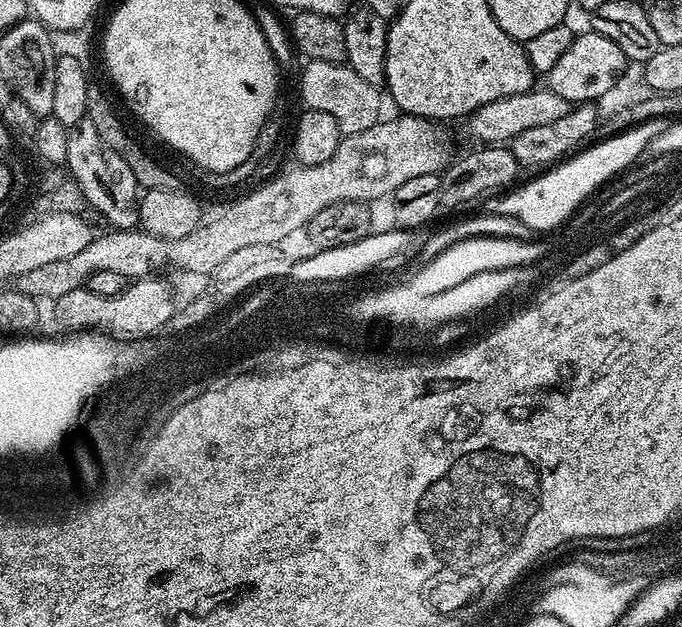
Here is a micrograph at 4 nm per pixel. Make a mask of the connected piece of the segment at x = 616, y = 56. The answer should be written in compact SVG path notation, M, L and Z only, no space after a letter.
M591 30L573 35L570 47L562 58L546 74L546 87L554 94L566 98L572 105L600 102L600 99L615 86L624 72L626 61L622 50L602 34Z

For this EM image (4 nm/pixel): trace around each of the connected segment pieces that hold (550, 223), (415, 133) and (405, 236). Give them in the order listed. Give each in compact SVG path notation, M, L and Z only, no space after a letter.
M610 138L601 139L599 144L595 144L577 151L575 155L563 162L533 175L536 177L529 184L522 185L523 183L521 183L519 186L505 191L499 198L493 199L496 201L493 202L491 211L495 215L523 224L528 230L537 228L540 232L548 232L551 228L560 228L565 223L565 213L576 205L577 200L581 200L581 196L584 196L585 192L600 182L600 174L610 174L610 162L608 162L610 160Z
M396 114L393 120L388 120L388 118L382 118L374 126L370 126L370 130L362 130L362 134L354 134L353 136L343 137L338 146L338 150L334 150L334 154L330 154L330 158L326 158L326 162L318 162L317 164L305 164L303 166L292 166L289 172L284 172L281 176L276 176L273 180L268 180L265 184L260 184L257 186L253 192L248 192L245 196L240 196L224 213L221 214L217 220L212 220L205 223L203 226L196 228L190 234L186 234L182 238L174 238L173 240L163 240L158 238L155 234L151 232L146 232L139 229L131 230L108 230L108 233L100 235L95 235L90 242L90 245L86 246L85 249L80 250L78 254L74 254L73 257L62 258L61 261L50 262L49 265L38 266L37 269L30 270L27 274L22 274L16 277L12 284L15 291L21 292L26 296L32 297L33 300L40 302L51 302L62 298L62 294L70 294L70 290L78 290L83 287L89 280L90 275L97 273L98 270L113 270L118 274L122 274L125 280L133 280L147 277L155 268L160 267L162 264L173 264L176 268L181 268L184 272L193 272L196 276L207 277L209 274L216 271L218 266L222 266L222 262L226 262L226 258L230 258L230 254L234 254L234 250L242 250L245 246L262 246L263 244L275 244L279 245L280 240L287 238L291 232L296 232L299 230L307 229L308 225L311 223L312 219L322 210L326 210L327 207L334 206L338 203L346 203L348 201L365 201L369 202L374 199L382 198L383 196L392 196L398 190L398 186L403 186L404 183L410 182L410 178L418 178L422 174L440 174L443 173L444 169L452 163L454 159L454 153L452 153L452 140L448 137L448 132L443 123L434 120L425 120L423 116L409 116L407 114Z
M394 229L384 233L369 233L360 241L332 249L317 249L306 258L291 261L288 267L288 276L295 283L326 282L336 284L338 280L364 274L390 260L417 259L428 238L429 233L425 229Z

